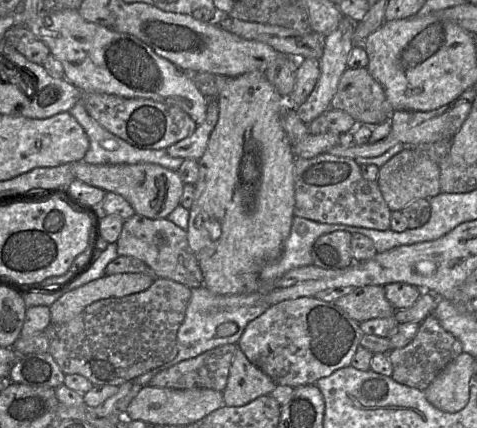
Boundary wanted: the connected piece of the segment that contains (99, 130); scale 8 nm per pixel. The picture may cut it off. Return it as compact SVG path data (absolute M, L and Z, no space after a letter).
M83 99L68 112L79 122L89 137L90 147L83 161L94 165L152 163L177 171L184 159L168 155L165 149L140 149L112 134L86 110Z

